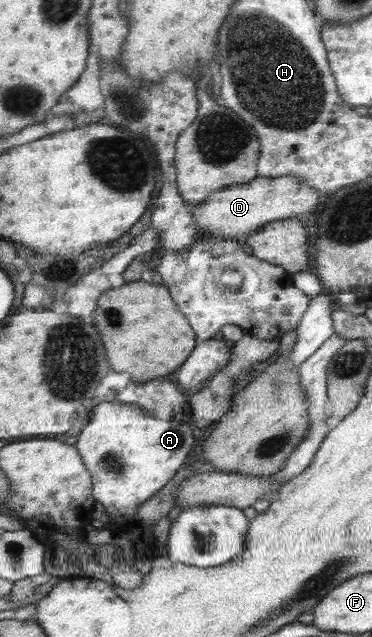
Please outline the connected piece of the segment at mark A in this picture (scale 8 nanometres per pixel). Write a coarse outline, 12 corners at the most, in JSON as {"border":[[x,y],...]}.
{"border":[[94,409],[78,447],[112,525],[173,481],[192,422]]}

